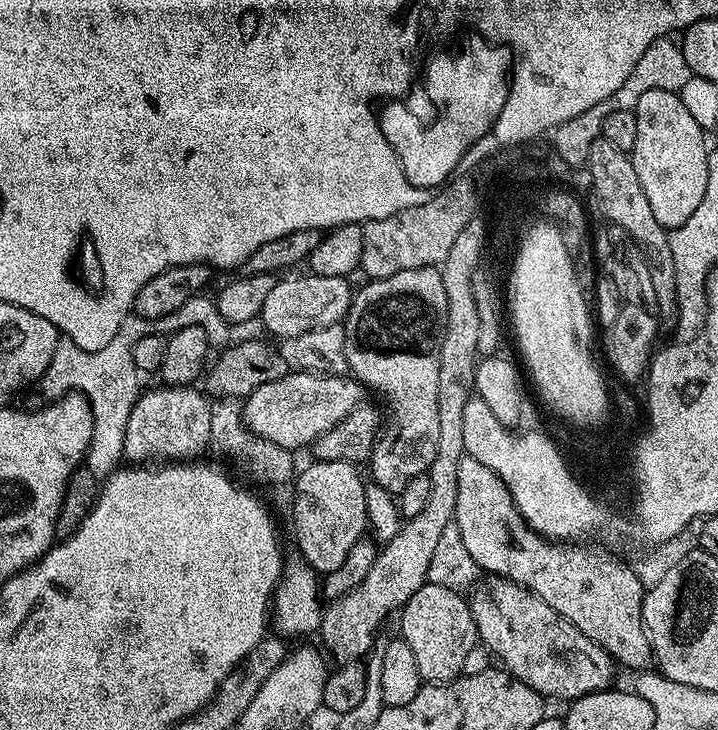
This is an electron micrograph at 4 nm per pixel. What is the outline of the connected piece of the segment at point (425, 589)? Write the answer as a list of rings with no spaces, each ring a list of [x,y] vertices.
[[[426,582],[399,609],[399,635],[414,654],[414,663],[418,665],[421,681],[446,684],[449,680],[456,679],[462,673],[462,662],[466,662],[466,654],[477,647],[472,606],[462,597],[464,596],[459,591]]]

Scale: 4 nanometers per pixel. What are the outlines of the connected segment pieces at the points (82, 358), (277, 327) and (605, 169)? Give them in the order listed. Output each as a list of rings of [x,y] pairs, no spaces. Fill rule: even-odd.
[[[208,294],[190,298],[190,302],[182,302],[182,306],[174,310],[174,314],[166,314],[162,318],[146,318],[135,314],[128,316],[126,322],[122,322],[118,334],[114,334],[110,346],[102,346],[102,350],[97,352],[87,352],[71,340],[61,339],[42,381],[45,392],[43,395],[48,395],[47,399],[54,401],[70,392],[79,392],[90,402],[94,430],[86,453],[86,467],[94,475],[107,478],[121,467],[124,460],[126,422],[130,419],[130,410],[134,410],[134,402],[142,391],[141,377],[134,366],[134,346],[138,338],[146,338],[146,334],[171,334],[195,324],[206,330],[206,338],[213,349],[223,350],[233,343],[234,325],[222,318],[215,299],[211,295],[208,297]]]
[[[292,276],[289,280],[277,279],[274,290],[262,302],[259,323],[264,323],[268,332],[281,336],[287,342],[295,341],[296,337],[306,334],[306,330],[318,330],[322,326],[341,323],[347,317],[354,288],[348,285],[349,281],[343,276],[326,278],[325,276]]]
[[[603,138],[595,140],[588,155],[586,171],[592,175],[592,188],[600,199],[600,208],[604,211],[605,221],[616,224],[619,228],[625,228],[632,241],[644,253],[644,260],[650,270],[650,282],[654,286],[652,299],[659,315],[675,317],[676,275],[668,241],[669,229],[663,228],[658,218],[654,218],[650,202],[646,199],[646,193],[642,191],[642,182],[638,182],[638,173],[632,165],[631,155],[618,150],[618,146],[610,146],[610,142],[606,142]]]

